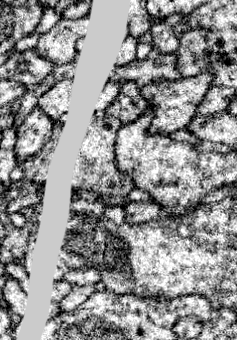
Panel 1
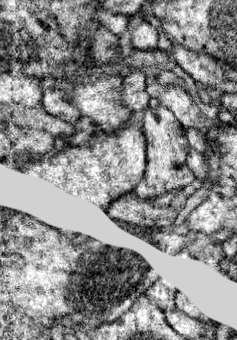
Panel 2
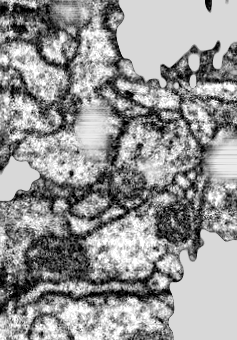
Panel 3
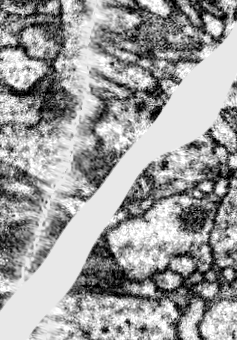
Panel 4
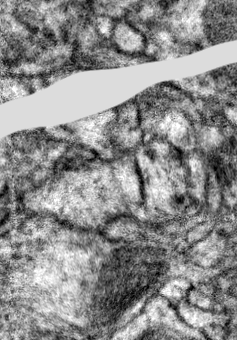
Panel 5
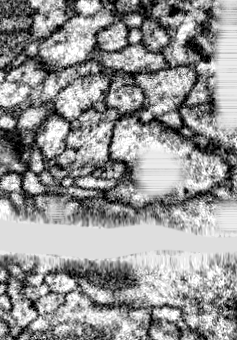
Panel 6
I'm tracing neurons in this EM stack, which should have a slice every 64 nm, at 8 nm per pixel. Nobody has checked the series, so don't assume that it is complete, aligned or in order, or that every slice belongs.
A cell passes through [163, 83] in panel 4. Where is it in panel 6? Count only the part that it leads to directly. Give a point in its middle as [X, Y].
[53, 132]

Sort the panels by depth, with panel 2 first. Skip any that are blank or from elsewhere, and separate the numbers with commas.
2, 5, 6, 1, 3, 4

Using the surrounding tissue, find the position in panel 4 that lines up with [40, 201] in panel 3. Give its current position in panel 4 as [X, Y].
[24, 196]

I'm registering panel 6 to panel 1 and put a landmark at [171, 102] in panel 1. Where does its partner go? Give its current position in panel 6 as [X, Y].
[166, 86]

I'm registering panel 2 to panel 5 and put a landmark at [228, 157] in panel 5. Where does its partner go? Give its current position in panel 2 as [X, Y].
[224, 137]

